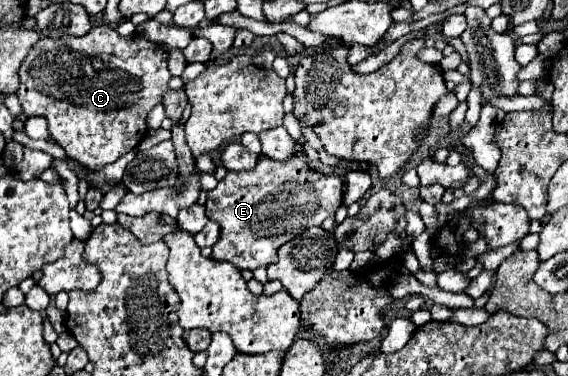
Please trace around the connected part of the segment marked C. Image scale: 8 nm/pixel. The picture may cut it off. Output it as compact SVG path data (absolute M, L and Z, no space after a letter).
M109 24L93 26L93 28L89 30L89 34L81 36L81 38L77 38L77 36L63 36L63 38L57 38L57 40L53 40L53 38L41 38L41 40L29 50L29 54L25 56L25 60L23 60L21 68L19 68L21 86L19 86L19 90L17 90L17 98L19 98L19 102L21 102L21 106L23 106L23 112L25 112L27 116L43 116L43 118L47 118L51 138L53 138L59 146L63 146L63 148L67 150L67 154L69 154L73 160L77 160L79 164L89 166L89 168L93 168L93 170L101 170L103 166L115 162L117 158L121 158L123 154L127 154L129 150L133 150L133 148L145 138L145 134L147 134L145 118L147 118L147 114L151 112L151 108L161 102L161 94L167 90L167 82L169 82L169 78L171 78L171 72L167 70L167 58L169 58L169 54L167 54L167 50L165 50L163 46L159 46L159 44L155 44L155 42L151 44L151 40L143 38L141 34L133 34L133 36L129 36L129 38L123 38L123 36L119 36L117 30L115 30L113 26L109 26Z

